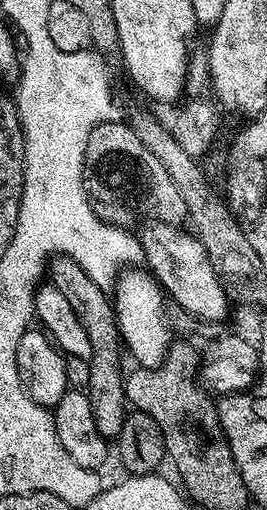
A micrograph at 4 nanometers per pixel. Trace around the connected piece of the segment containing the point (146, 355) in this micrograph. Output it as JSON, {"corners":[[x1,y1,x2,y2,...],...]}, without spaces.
{"corners":[[146,269,123,270,116,280,116,286,113,288,112,302,114,316,118,318,118,333,121,342,124,345,126,342,131,357,138,362,135,364,139,368,149,369,165,363,166,354,172,346,170,323,166,320,168,299,153,274]]}

